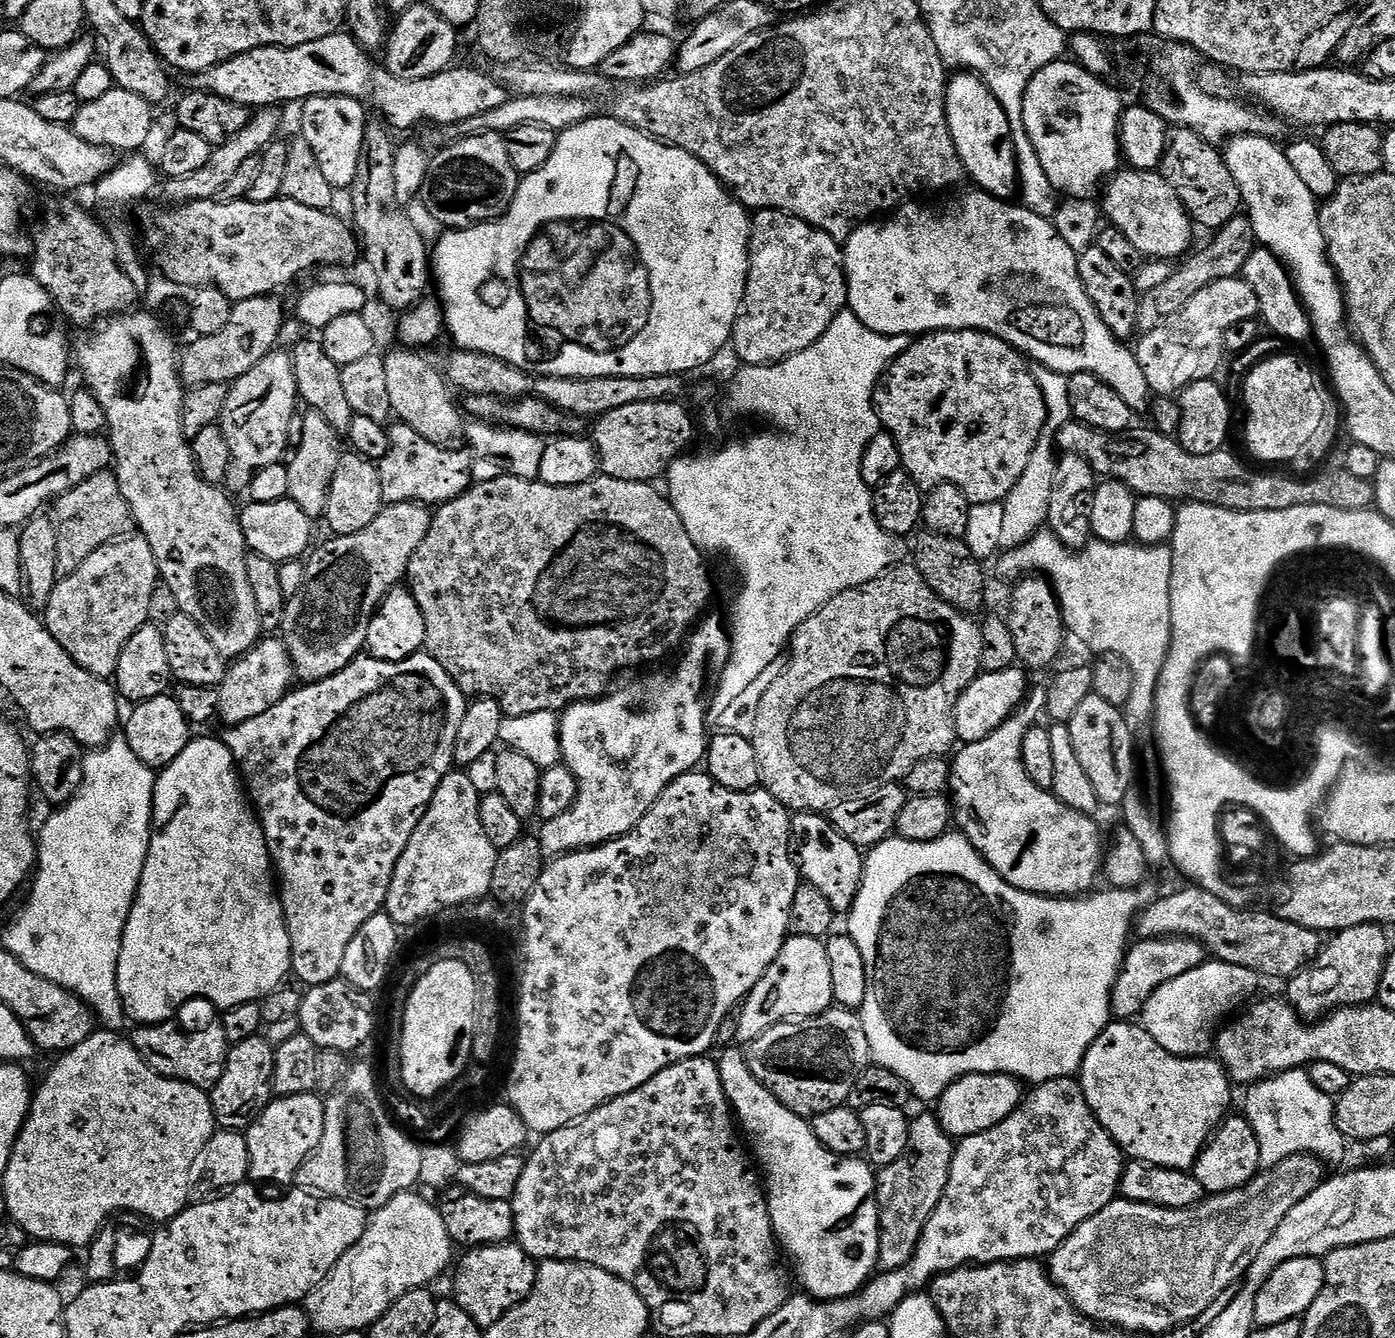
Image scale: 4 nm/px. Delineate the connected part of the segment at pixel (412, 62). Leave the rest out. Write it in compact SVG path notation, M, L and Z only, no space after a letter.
M426 2L413 3L411 8L395 17L396 25L390 28L386 37L386 51L382 63L394 78L417 80L430 78L453 67L456 56L457 25L446 22Z

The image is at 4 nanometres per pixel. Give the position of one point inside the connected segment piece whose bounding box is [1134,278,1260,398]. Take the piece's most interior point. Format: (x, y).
(1188, 347)

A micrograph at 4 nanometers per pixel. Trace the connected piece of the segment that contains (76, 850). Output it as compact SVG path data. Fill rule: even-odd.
M113 738L104 747L89 751L85 755L84 777L82 778L82 786L76 791L76 797L68 801L67 804L57 807L53 811L56 813L45 822L44 829L38 832L38 851L34 869L36 885L33 886L32 893L28 896L28 905L17 914L16 921L5 930L4 940L2 940L3 948L14 958L18 958L18 962L22 962L22 966L26 966L26 970L62 986L68 992L73 992L79 1000L84 1001L92 1009L97 1021L108 1030L120 1030L123 1029L123 1024L126 1024L124 1003L120 997L120 985L118 983L120 978L120 947L124 937L124 927L136 897L136 887L142 878L142 866L146 862L148 843L152 837L152 799L156 789L156 778L157 773L140 761L138 754L134 754L134 750L130 750L128 741L123 738Z

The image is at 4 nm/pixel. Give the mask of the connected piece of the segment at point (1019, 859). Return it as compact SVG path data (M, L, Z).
M1033 687L1023 704L1002 726L973 744L965 744L951 761L950 803L955 827L966 837L987 862L1010 886L1039 896L1071 898L1087 893L1102 872L1102 840L1100 828L1093 817L1060 803L1047 788L1034 786L1022 762L1022 738L1029 728L1037 727L1039 716L1045 715L1046 691Z

